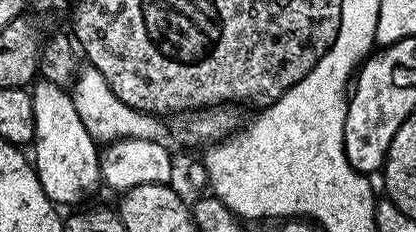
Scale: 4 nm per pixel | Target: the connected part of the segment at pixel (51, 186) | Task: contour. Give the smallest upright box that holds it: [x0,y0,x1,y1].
[33,81,101,205]

